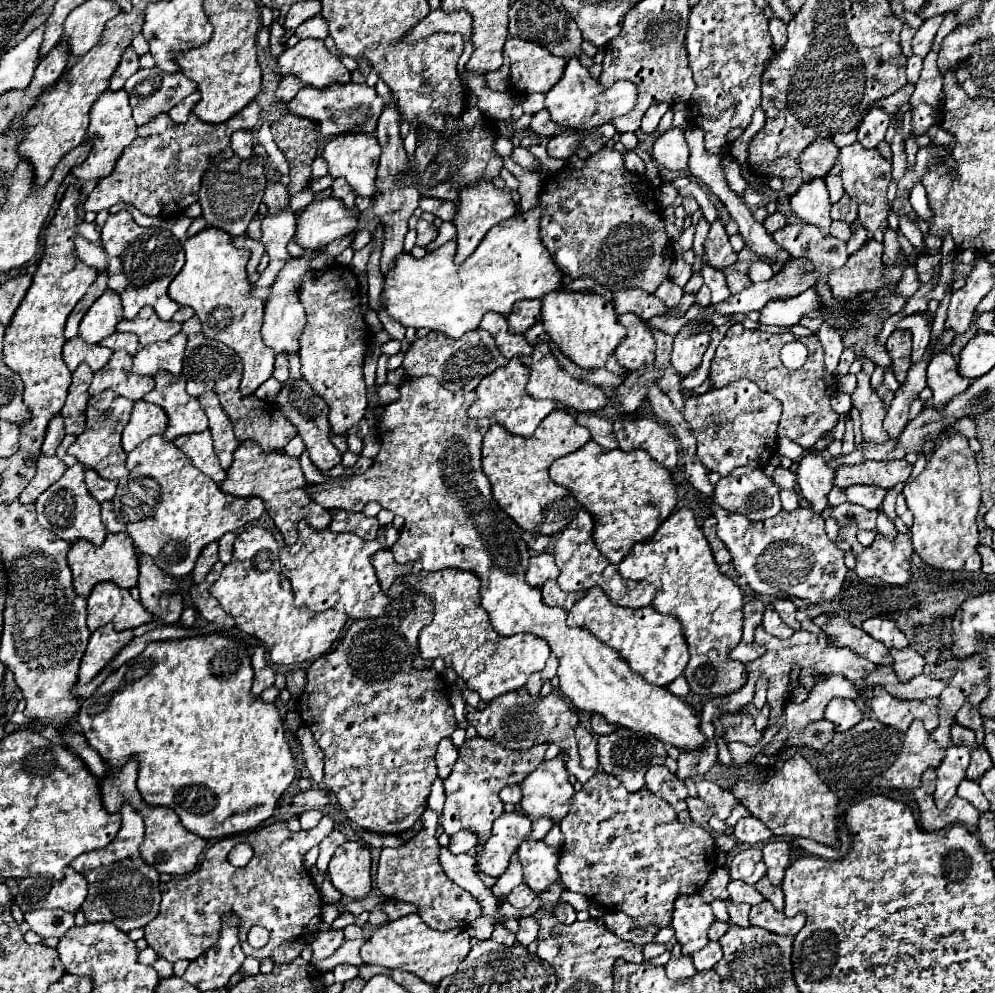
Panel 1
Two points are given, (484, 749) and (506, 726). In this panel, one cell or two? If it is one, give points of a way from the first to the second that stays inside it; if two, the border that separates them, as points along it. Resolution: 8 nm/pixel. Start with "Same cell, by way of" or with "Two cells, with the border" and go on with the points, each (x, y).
Two cells, with the border (478, 736), (493, 740), (502, 748), (511, 751), (531, 750), (535, 745), (540, 744), (548, 745)

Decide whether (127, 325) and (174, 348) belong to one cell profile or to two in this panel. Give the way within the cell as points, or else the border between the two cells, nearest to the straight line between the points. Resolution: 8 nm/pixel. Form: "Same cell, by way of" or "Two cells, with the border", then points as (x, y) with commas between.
Two cells, with the border (140, 347), (153, 344), (154, 342), (169, 340), (181, 331)

